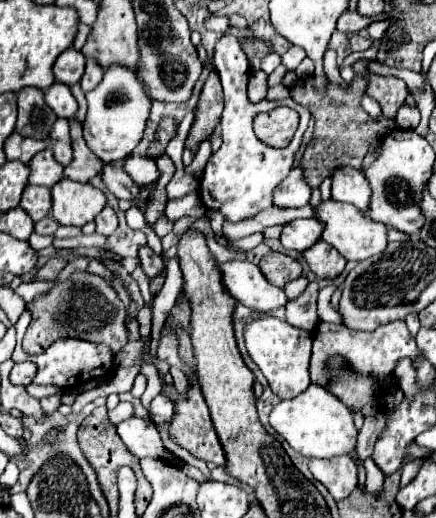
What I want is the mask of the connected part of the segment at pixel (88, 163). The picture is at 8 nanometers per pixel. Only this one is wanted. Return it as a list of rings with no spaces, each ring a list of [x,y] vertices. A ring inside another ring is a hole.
[[[76,118],[70,120],[70,136],[72,136],[72,150],[74,150],[74,160],[64,168],[64,176],[76,182],[88,182],[90,178],[98,176],[102,168],[102,160],[96,158],[90,148],[86,146],[82,134],[80,134],[80,122]]]

